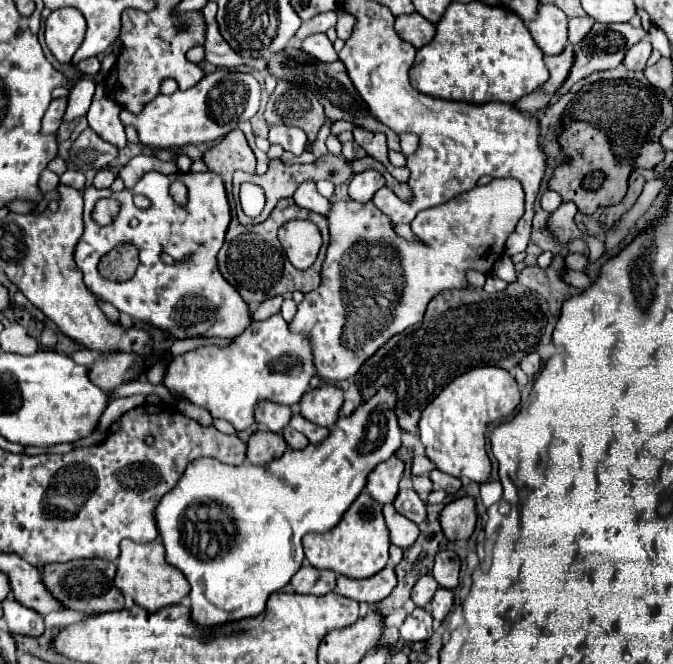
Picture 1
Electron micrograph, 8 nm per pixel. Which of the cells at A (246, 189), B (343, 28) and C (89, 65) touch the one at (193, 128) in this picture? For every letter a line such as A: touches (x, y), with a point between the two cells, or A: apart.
A: apart
B: apart
C: apart

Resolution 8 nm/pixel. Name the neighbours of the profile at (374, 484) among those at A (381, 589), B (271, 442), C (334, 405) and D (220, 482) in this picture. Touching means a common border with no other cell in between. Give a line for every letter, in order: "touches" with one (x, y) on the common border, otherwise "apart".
A: apart
B: apart
C: apart
D: touches (374, 467)

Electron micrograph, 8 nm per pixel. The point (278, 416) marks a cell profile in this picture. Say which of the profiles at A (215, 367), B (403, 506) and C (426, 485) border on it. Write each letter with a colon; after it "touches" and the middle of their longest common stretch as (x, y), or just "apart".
A: touches (269, 401)
B: apart
C: apart

